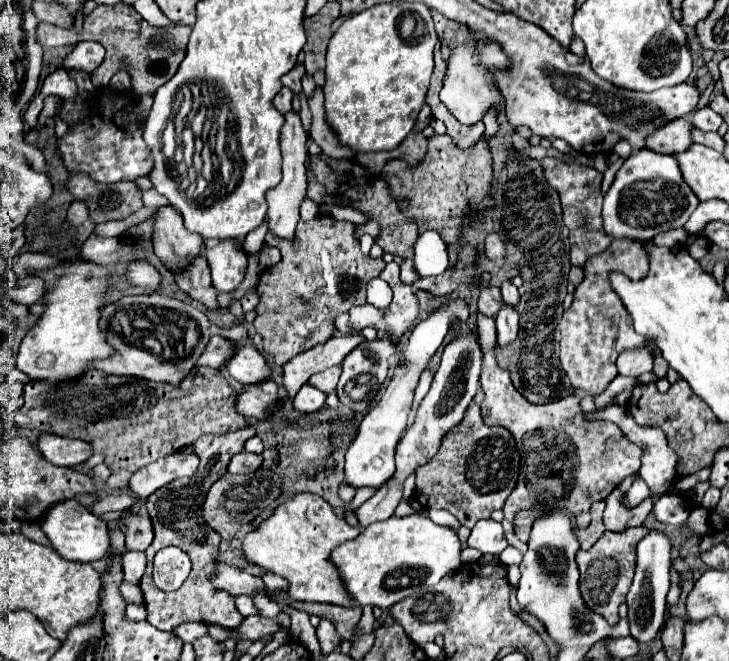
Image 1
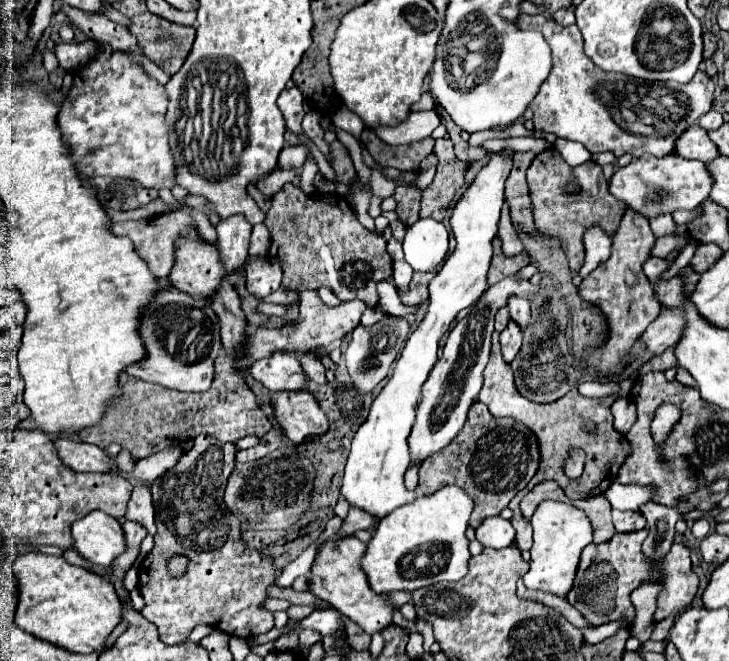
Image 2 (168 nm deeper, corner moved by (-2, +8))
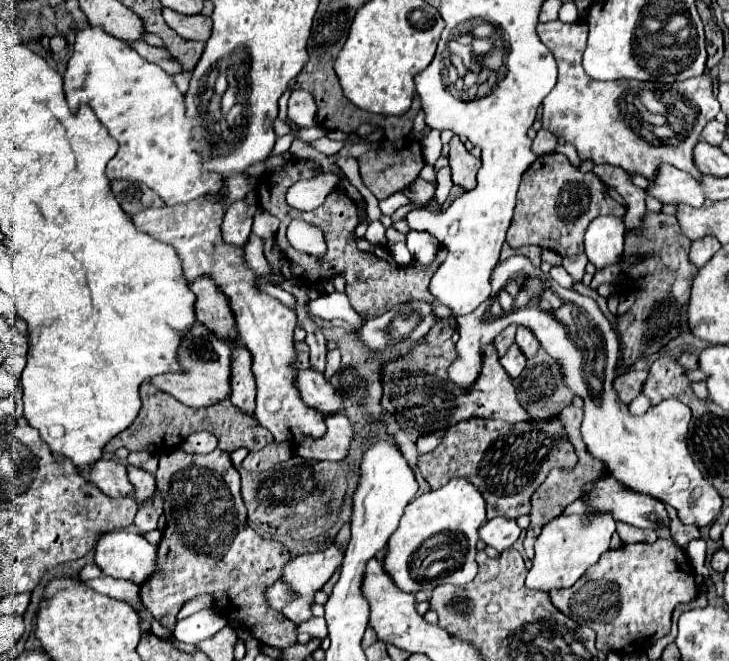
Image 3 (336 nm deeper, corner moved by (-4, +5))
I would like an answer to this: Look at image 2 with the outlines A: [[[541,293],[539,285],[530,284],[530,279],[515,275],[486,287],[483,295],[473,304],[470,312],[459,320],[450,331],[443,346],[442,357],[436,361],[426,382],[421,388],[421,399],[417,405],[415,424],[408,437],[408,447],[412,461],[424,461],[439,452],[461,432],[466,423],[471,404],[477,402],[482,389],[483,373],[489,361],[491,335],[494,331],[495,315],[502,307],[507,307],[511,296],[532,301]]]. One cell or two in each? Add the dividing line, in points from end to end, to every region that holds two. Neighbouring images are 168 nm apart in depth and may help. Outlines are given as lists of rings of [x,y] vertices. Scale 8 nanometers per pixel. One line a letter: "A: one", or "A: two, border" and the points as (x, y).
A: one

